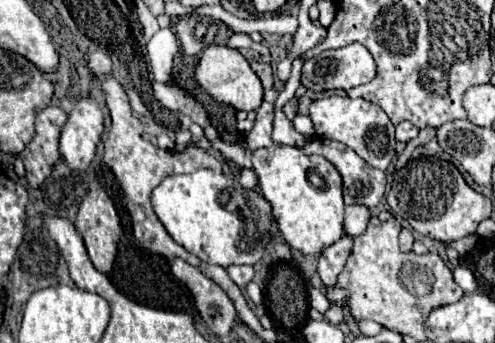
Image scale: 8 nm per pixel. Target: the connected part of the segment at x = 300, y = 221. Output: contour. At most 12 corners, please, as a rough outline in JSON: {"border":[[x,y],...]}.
{"border":[[251,156],[285,242],[318,255],[343,234],[343,184],[323,156]]}

